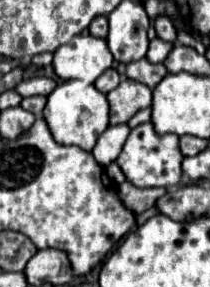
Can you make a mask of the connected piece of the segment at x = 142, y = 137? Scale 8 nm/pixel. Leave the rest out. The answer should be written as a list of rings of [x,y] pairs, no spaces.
[[[143,123],[135,127],[129,135],[129,139],[123,145],[121,155],[117,157],[117,163],[129,183],[135,187],[175,187],[181,181],[181,161],[183,155],[179,153],[179,137],[177,135],[165,135],[159,137],[153,131],[151,123]]]

